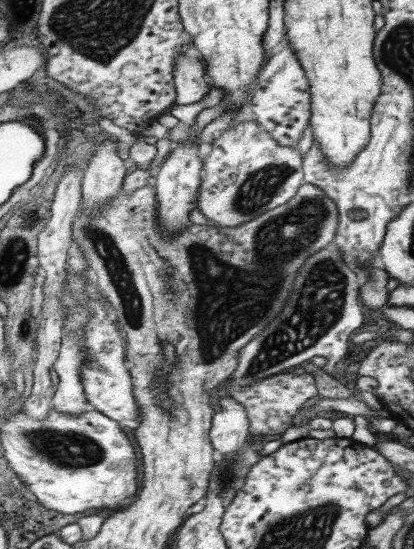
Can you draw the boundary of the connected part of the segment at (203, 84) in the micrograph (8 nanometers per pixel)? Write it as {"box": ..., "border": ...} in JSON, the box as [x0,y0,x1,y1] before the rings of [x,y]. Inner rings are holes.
{"box":[174,52,213,105],"border":[[[197,52],[181,53],[177,58],[174,75],[178,91],[178,100],[176,101],[178,105],[199,102],[213,88],[207,78],[206,65]]]}

